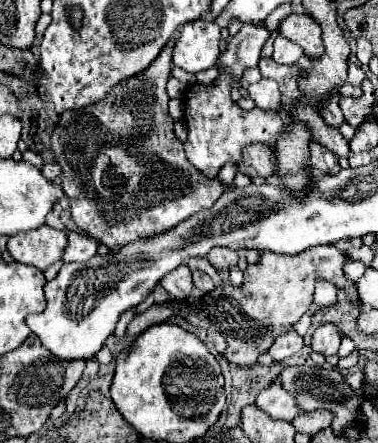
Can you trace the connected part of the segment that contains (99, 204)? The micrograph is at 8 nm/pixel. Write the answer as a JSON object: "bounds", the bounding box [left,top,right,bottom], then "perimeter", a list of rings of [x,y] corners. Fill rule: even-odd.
{"bounds":[51,32,223,250],"perimeter":[[[179,32],[173,34],[169,44],[165,44],[157,60],[153,60],[145,72],[131,76],[125,84],[117,84],[117,88],[109,92],[109,100],[89,104],[77,112],[63,112],[51,134],[51,150],[55,154],[55,162],[61,166],[61,188],[69,198],[71,218],[81,232],[105,244],[109,250],[123,248],[125,244],[133,244],[133,240],[141,240],[145,236],[169,232],[169,228],[175,228],[181,220],[187,220],[201,208],[211,208],[223,192],[217,178],[207,180],[187,162],[183,144],[173,134],[173,118],[167,112],[169,96],[165,92],[165,84],[171,76],[171,54],[177,36]]]}

